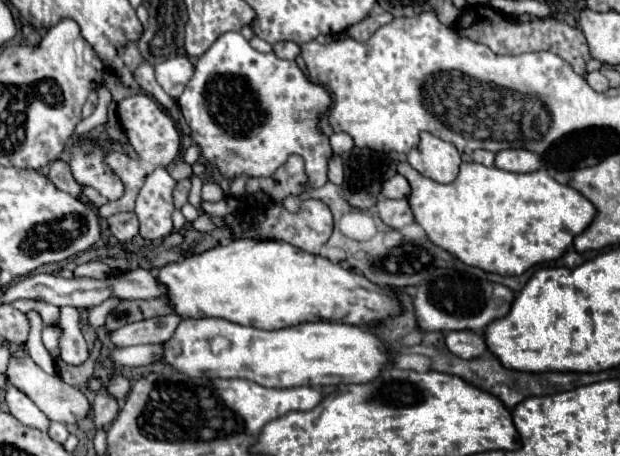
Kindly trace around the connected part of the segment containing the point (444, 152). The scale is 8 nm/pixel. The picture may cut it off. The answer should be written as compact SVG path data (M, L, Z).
M423 132L419 146L407 154L407 162L421 176L447 184L453 182L459 174L461 154L451 142L445 142L431 132Z

